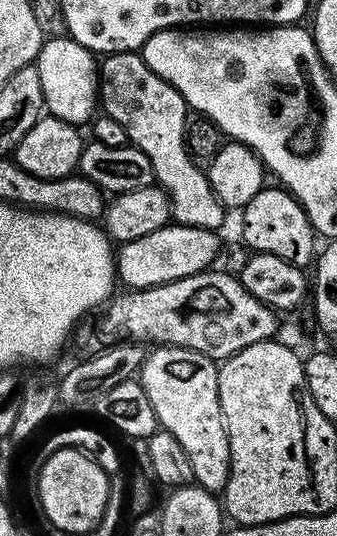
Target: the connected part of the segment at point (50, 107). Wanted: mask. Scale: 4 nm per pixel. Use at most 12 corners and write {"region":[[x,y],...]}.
{"region":[[68,35],[42,40],[44,108],[94,116],[99,65]]}

